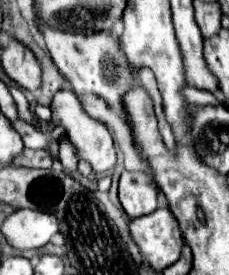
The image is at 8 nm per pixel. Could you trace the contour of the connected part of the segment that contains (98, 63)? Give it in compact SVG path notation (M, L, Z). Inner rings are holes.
M42 27L42 35L44 35L44 41L46 41L46 47L50 51L50 57L54 61L54 65L70 79L76 95L94 95L98 99L102 99L104 103L108 103L108 107L128 125L132 127L132 121L130 121L130 115L124 107L124 93L130 91L132 87L140 85L148 91L148 95L152 97L154 101L154 111L156 111L156 117L158 117L158 127L160 127L160 133L162 133L162 139L168 147L168 151L176 153L176 139L174 139L174 133L170 129L170 123L164 119L164 107L162 107L162 97L158 93L158 87L156 87L156 79L152 75L152 71L148 69L138 69L138 73L128 67L128 61L124 59L124 51L120 51L120 39L114 37L112 31L94 31L94 33L62 33L58 29L52 29L52 27Z

